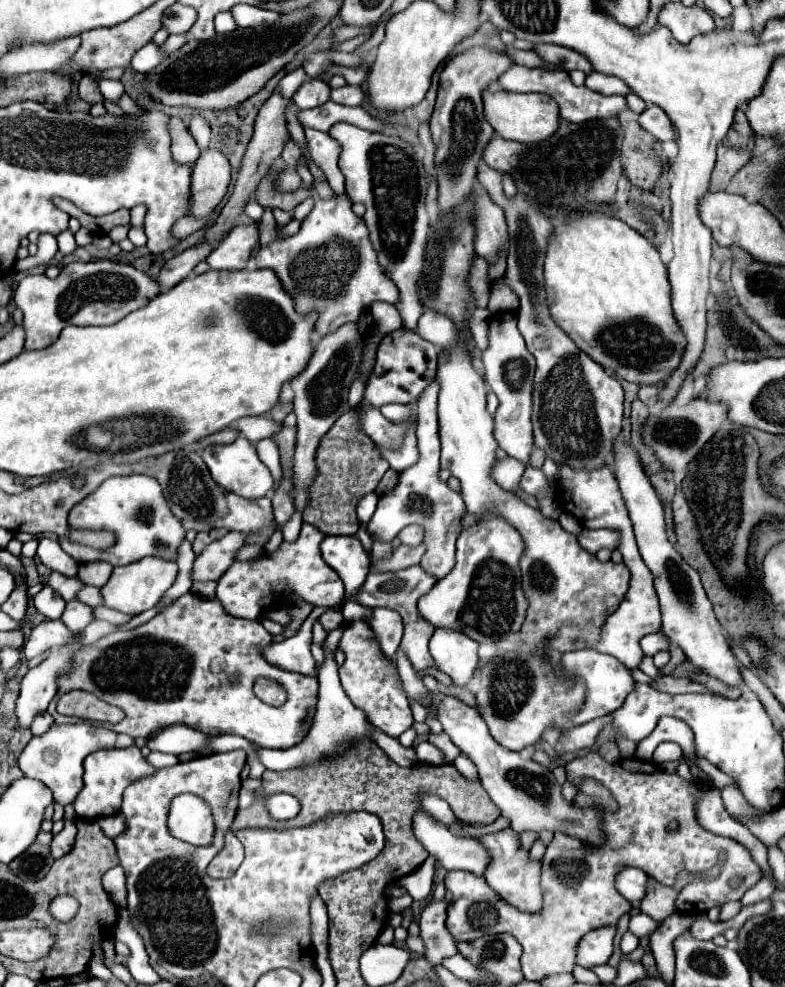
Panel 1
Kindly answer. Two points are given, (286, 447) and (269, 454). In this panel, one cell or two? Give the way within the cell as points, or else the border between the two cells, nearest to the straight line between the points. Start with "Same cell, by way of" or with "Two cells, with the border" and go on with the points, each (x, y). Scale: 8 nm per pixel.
Two cells, with the border (273, 438), (274, 442), (276, 442), (276, 444), (278, 445), (280, 451), (281, 467), (283, 470), (282, 480)

